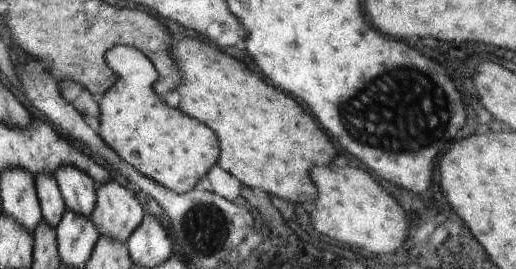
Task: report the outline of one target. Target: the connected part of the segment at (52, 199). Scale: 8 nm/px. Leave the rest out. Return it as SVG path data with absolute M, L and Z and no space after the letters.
M43 173L35 176L35 190L42 212L43 222L56 229L66 213L57 181L54 176Z

